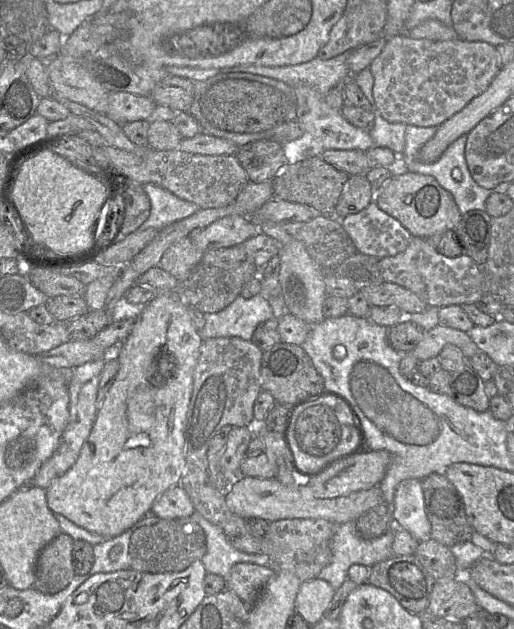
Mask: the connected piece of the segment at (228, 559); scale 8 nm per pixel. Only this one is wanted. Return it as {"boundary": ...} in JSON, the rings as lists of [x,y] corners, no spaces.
{"boundary":[[[194,511],[190,517],[201,526],[206,536],[207,551],[201,561],[207,573],[225,578],[237,563],[265,563],[265,556],[246,553],[235,548],[220,527],[198,512]]]}

